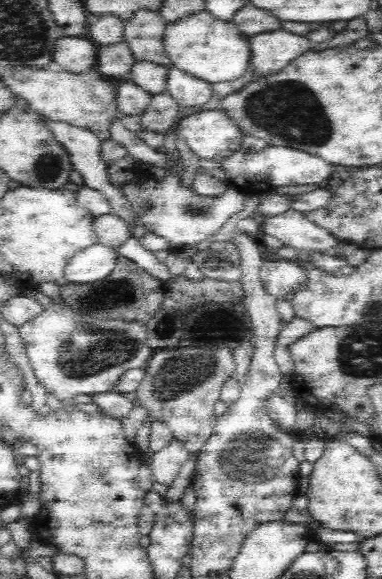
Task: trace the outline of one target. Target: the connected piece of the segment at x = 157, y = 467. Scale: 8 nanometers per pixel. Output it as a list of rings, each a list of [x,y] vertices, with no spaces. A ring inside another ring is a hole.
[[[172,437],[165,446],[160,446],[152,456],[151,472],[152,480],[161,484],[169,485],[175,480],[177,472],[185,460],[189,458],[190,452],[185,448],[182,440]]]

